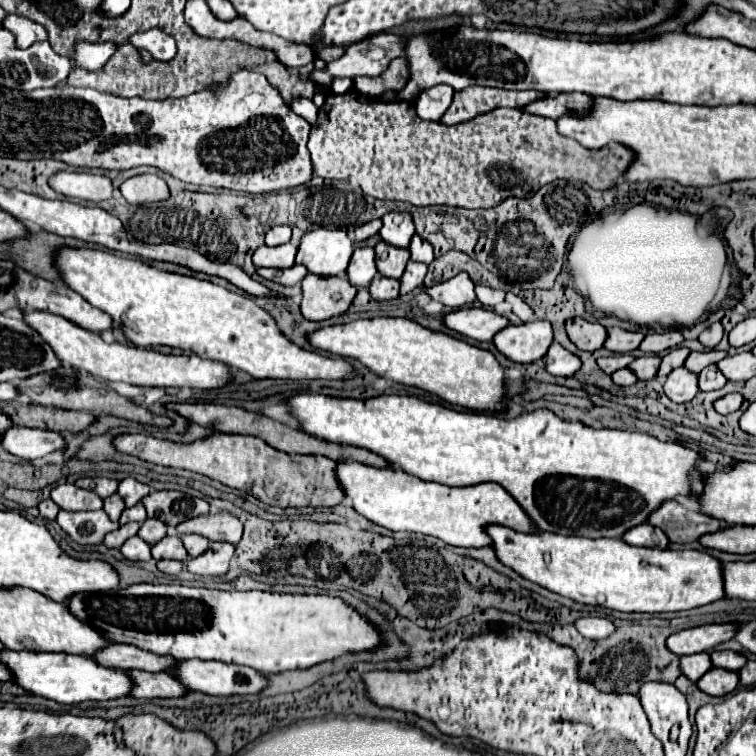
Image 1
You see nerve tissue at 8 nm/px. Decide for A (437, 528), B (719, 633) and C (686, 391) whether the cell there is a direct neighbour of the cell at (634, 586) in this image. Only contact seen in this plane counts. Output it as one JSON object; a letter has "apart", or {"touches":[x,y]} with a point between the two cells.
{"A":{"touches":[507,527]},"B":"apart","C":"apart"}

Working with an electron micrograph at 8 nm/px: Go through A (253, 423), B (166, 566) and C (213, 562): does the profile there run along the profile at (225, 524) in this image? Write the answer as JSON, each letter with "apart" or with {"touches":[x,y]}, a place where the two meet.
{"A":"apart","B":"apart","C":{"touches":[223,541]}}

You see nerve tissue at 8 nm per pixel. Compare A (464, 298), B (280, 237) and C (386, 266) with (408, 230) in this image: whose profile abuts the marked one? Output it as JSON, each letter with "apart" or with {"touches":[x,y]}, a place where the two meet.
{"A":"apart","B":"apart","C":{"touches":[394,245]}}

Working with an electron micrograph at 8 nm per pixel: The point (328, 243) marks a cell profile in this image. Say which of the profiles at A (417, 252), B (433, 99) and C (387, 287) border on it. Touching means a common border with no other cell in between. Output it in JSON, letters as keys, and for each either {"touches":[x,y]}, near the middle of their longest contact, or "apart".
{"A":"apart","B":"apart","C":"apart"}

